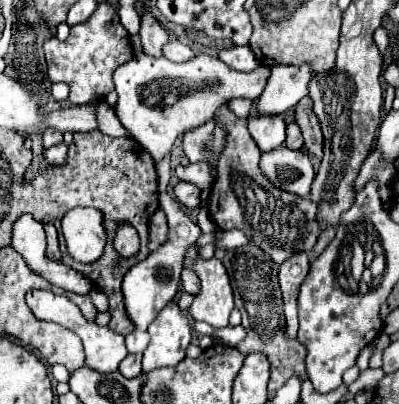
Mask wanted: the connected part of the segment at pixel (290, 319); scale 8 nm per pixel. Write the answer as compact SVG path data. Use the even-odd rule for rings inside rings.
M296 254L296 256L288 258L278 270L280 290L282 290L282 298L284 298L284 314L286 314L286 336L290 336L290 338L296 338L296 330L298 330L296 296L298 296L302 280L308 274L308 268L310 268L308 254Z

